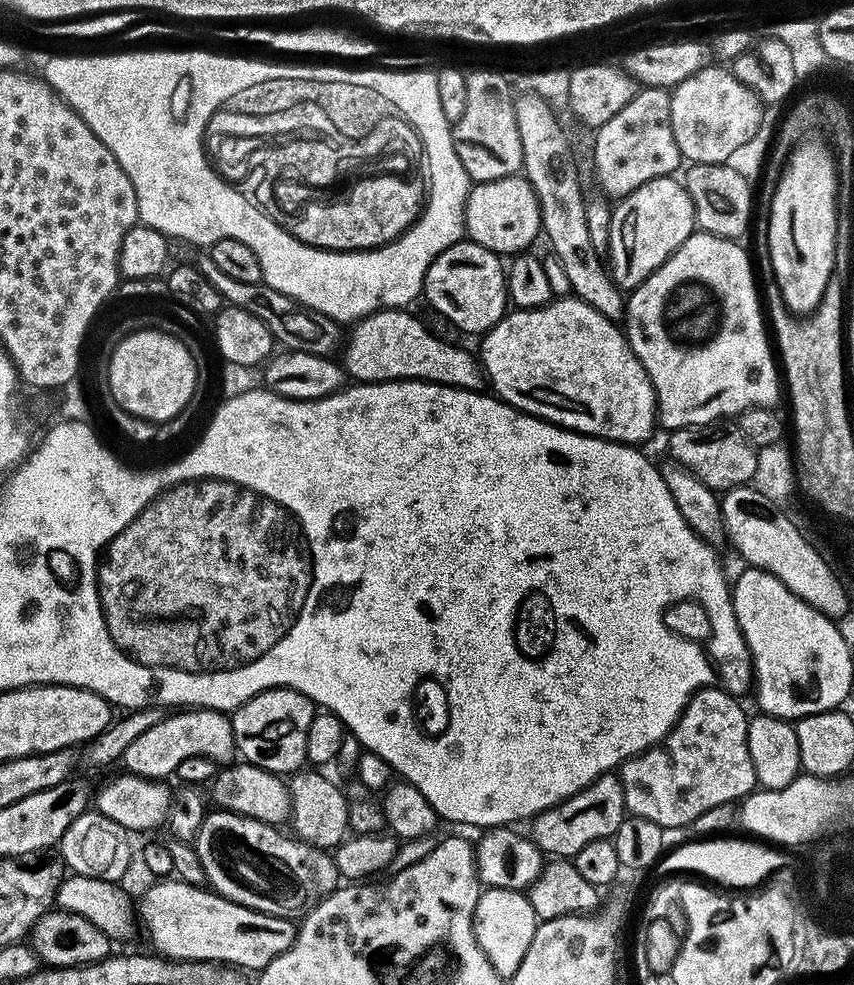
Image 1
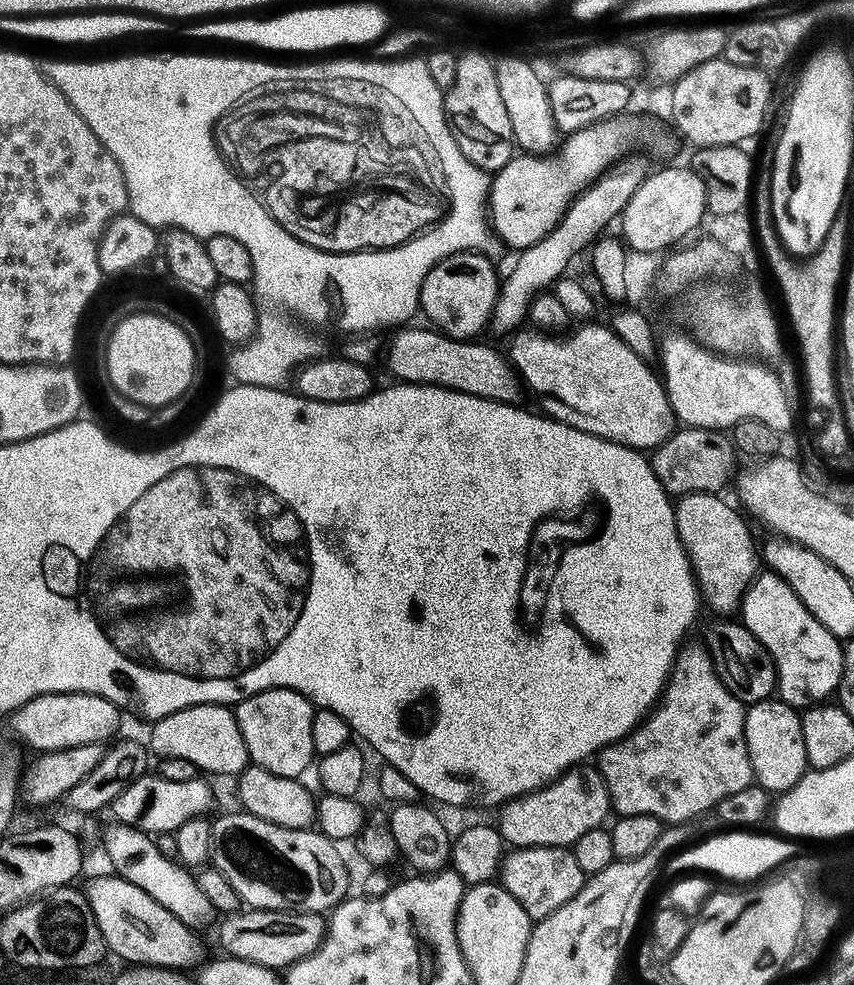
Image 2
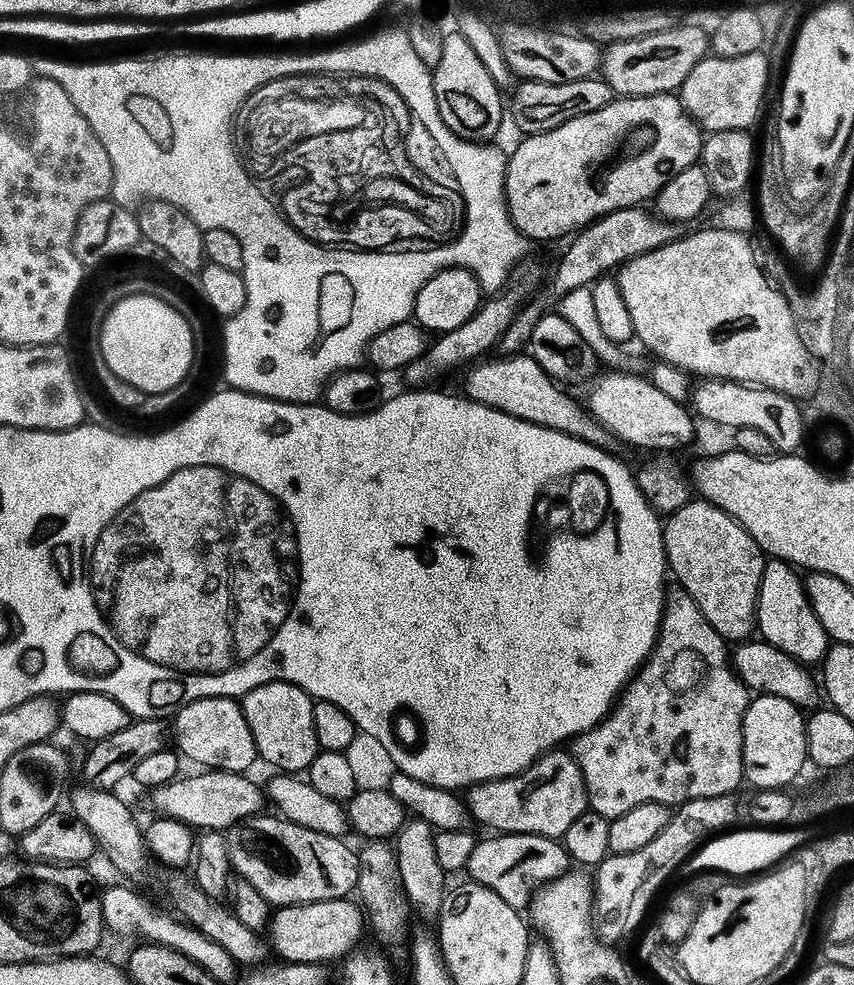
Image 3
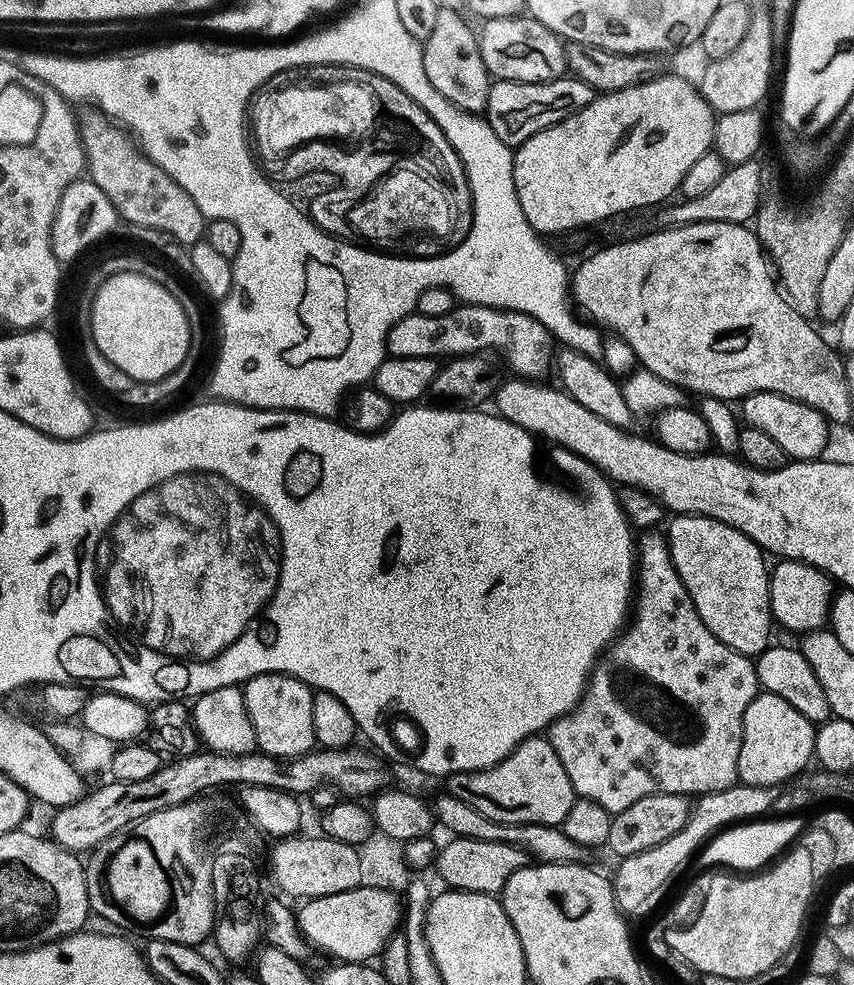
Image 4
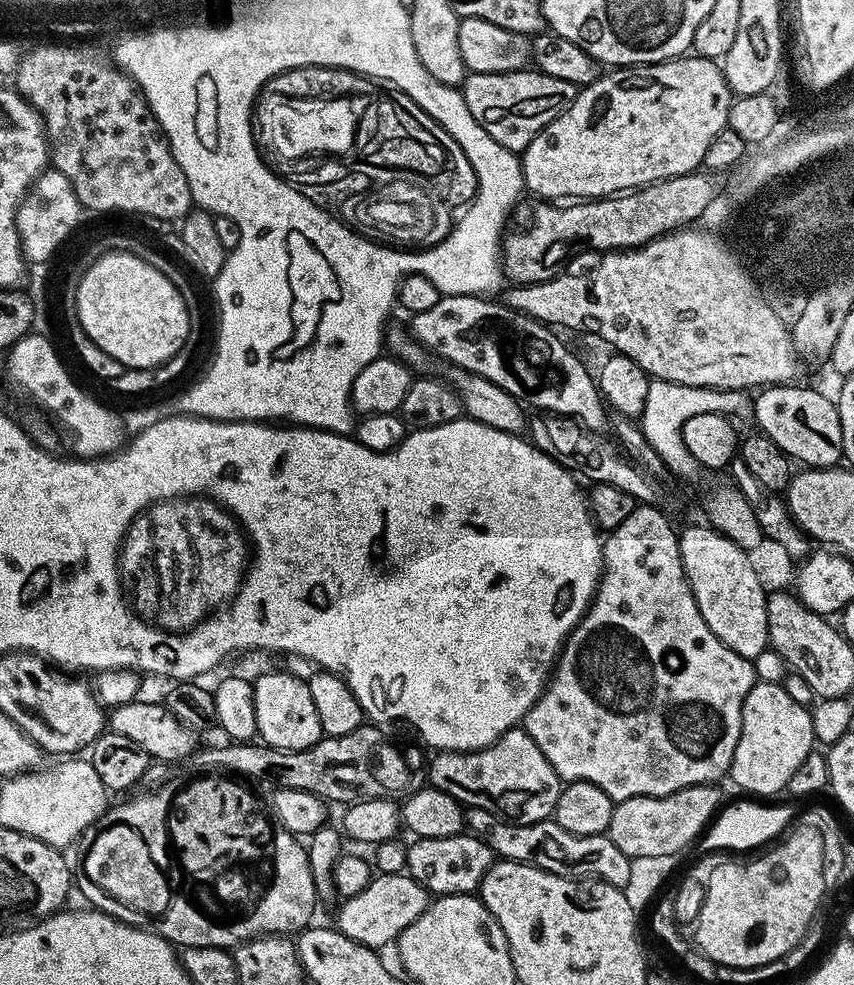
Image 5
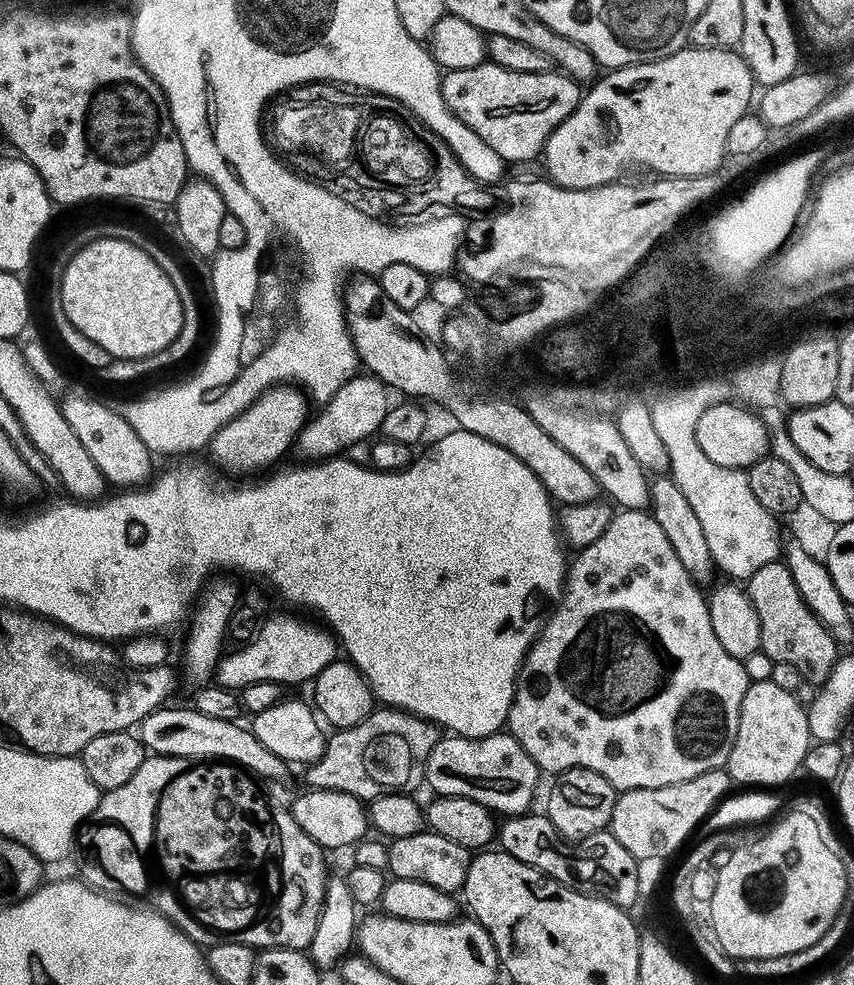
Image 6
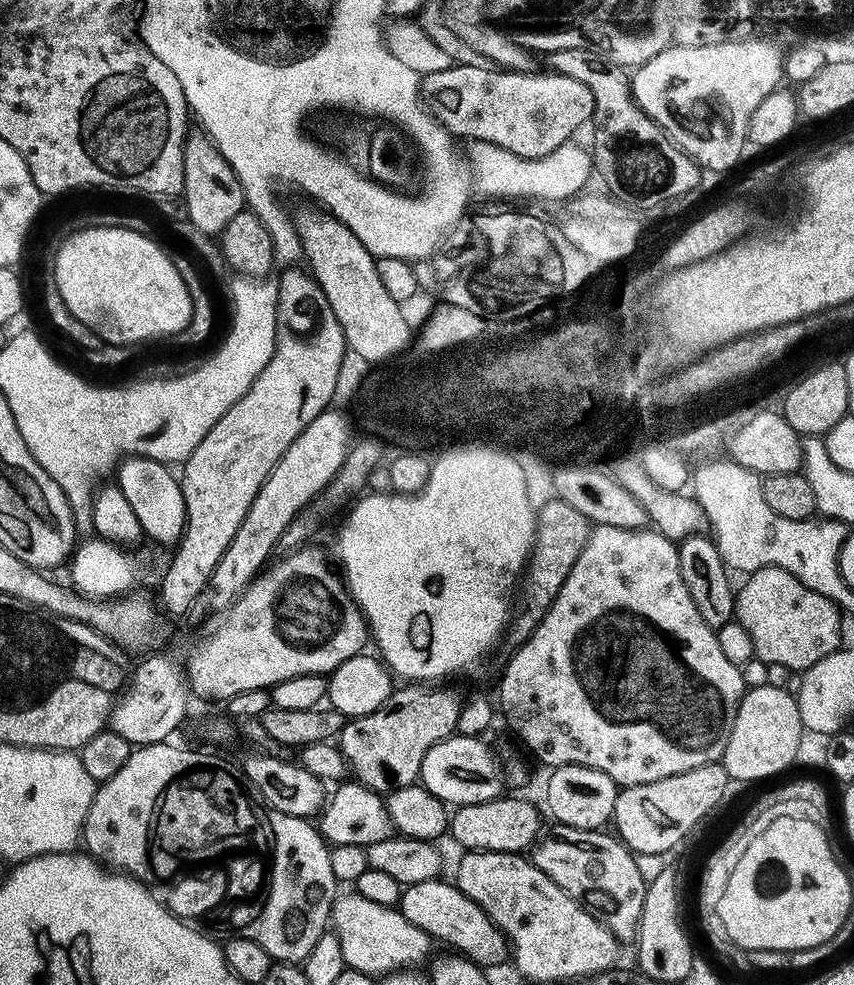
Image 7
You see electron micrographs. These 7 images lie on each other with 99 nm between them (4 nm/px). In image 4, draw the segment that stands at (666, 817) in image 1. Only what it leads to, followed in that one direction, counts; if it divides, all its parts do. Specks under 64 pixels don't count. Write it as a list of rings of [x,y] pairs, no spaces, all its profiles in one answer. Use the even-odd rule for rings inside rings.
[[[648,530],[639,537],[634,611],[626,627],[596,661],[580,703],[546,729],[546,738],[554,746],[562,770],[570,774],[570,786],[574,786],[577,797],[598,802],[613,814],[655,792],[703,794],[737,783],[746,706],[750,706],[760,688],[755,663],[718,642],[706,630],[706,622],[698,618],[686,586],[682,586],[682,578],[674,570],[668,541],[658,532]]]

